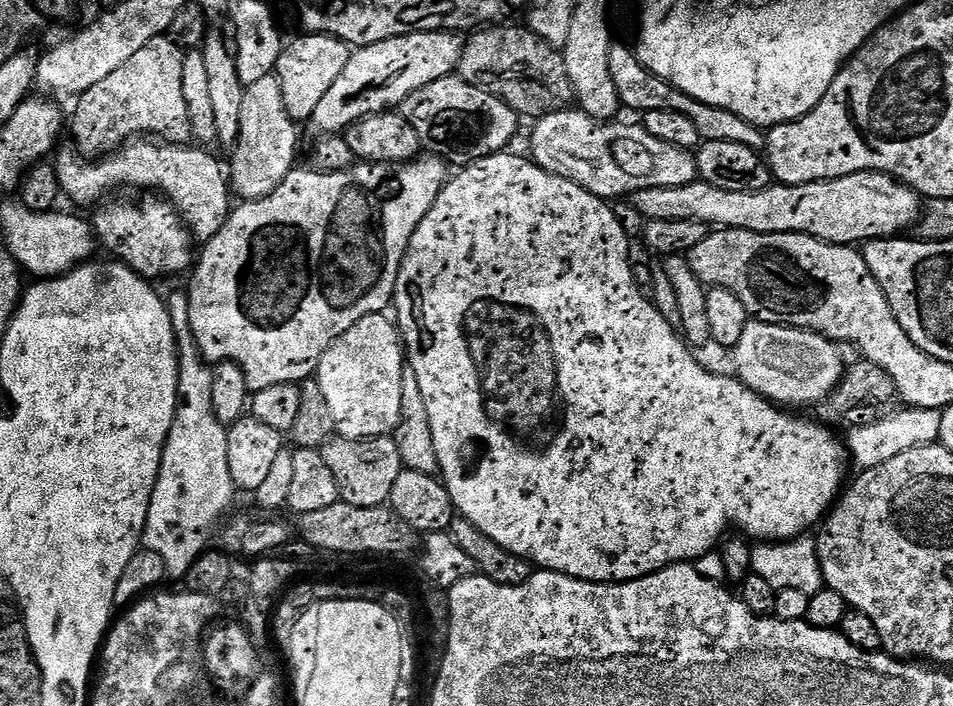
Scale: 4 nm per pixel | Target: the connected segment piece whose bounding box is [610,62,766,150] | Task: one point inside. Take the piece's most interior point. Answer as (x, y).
(638, 89)

